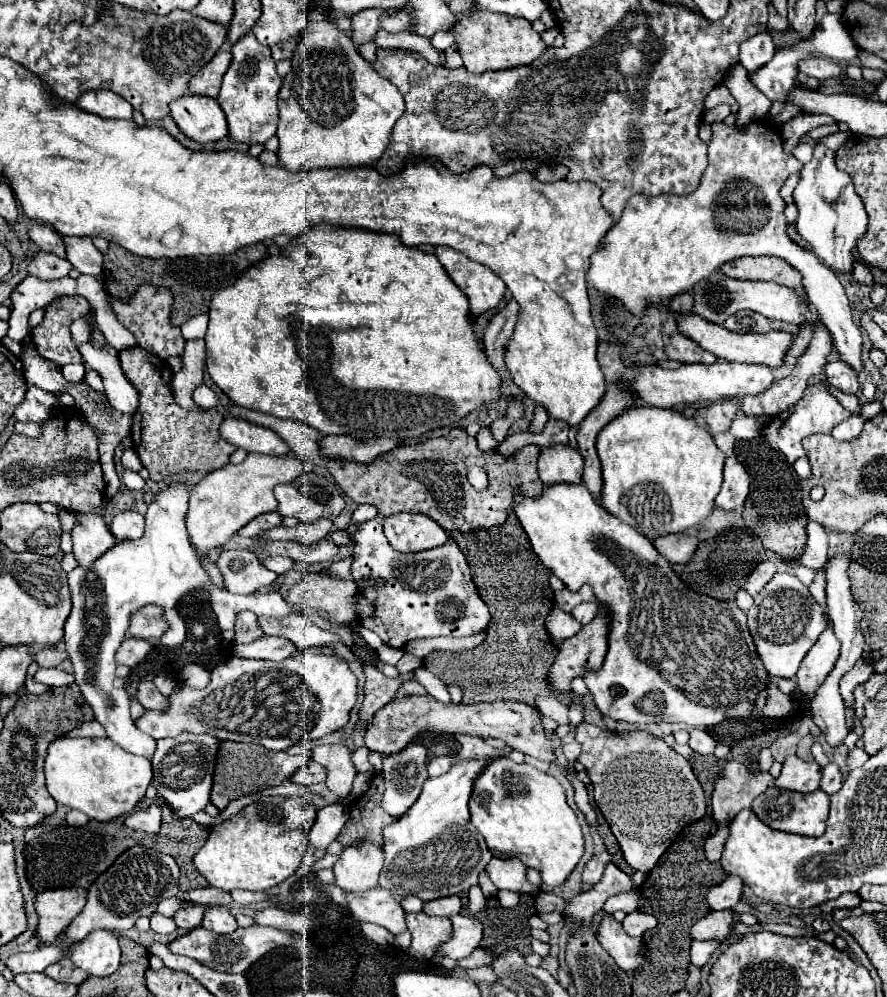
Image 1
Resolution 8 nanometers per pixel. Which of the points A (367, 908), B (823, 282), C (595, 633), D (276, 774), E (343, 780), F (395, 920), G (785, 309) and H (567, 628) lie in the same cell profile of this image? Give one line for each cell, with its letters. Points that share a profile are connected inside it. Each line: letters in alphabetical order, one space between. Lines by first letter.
A F
B
C
D
E
G
H

